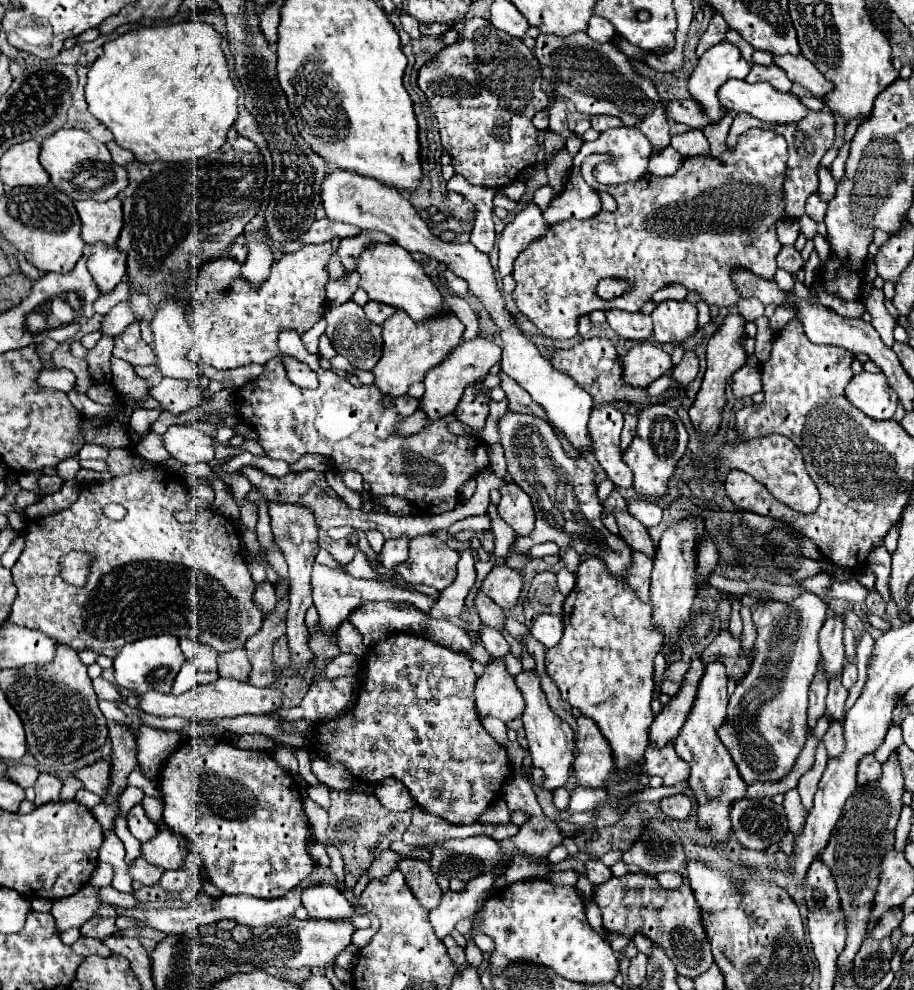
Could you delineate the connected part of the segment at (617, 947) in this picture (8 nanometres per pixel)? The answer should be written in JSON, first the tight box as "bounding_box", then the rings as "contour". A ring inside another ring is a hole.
{"bounding_box":[604,932,630,954],"contour":[[[608,932],[608,934],[604,934],[604,936],[606,936],[606,942],[610,944],[610,948],[612,948],[616,954],[620,954],[620,950],[630,942],[628,938],[624,938],[624,936],[620,936],[620,934],[614,934],[614,936],[612,936],[612,934]]]}

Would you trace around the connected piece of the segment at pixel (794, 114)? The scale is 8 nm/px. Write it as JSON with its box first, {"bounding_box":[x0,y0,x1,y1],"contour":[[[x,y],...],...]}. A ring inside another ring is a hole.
{"bounding_box":[718,80,806,122],"contour":[[[728,80],[720,86],[718,100],[728,112],[748,112],[764,122],[796,122],[806,114],[806,108],[794,94],[780,94],[766,82],[748,84],[746,80]]]}

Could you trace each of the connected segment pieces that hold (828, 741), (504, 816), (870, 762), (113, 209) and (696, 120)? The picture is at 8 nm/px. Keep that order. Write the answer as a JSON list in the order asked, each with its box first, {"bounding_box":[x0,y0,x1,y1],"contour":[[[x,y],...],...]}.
[{"bounding_box":[824,722,844,756],"contour":[[[832,722],[828,732],[824,734],[824,744],[828,750],[828,756],[838,756],[844,750],[844,728],[842,722]]]},{"bounding_box":[480,800,510,824],"contour":[[[494,800],[492,806],[488,806],[486,814],[480,816],[480,822],[490,822],[490,824],[508,824],[510,822],[510,810],[504,800]]]},{"bounding_box":[858,754,880,784],"contour":[[[866,754],[860,764],[858,764],[858,784],[866,784],[866,782],[872,782],[880,776],[880,762],[874,760],[872,754]]]},{"bounding_box":[74,198,122,244],"contour":[[[112,198],[108,202],[78,200],[74,202],[82,220],[82,238],[86,244],[106,242],[116,244],[122,230],[122,202]]]},{"bounding_box":[668,100,710,130],"contour":[[[672,100],[668,104],[668,110],[670,110],[670,116],[676,122],[688,124],[690,128],[700,128],[702,130],[710,122],[710,118],[704,114],[700,104],[694,102],[694,100]]]}]

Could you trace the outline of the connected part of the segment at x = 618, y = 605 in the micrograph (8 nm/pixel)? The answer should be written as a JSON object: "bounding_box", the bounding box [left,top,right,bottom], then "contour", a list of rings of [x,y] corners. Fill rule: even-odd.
{"bounding_box":[546,558,664,768],"contour":[[[586,558],[578,566],[576,586],[564,602],[564,636],[546,652],[546,674],[558,686],[562,698],[590,716],[614,750],[616,768],[636,762],[648,742],[648,726],[654,722],[650,708],[654,696],[654,658],[662,650],[664,640],[652,630],[652,608],[640,602],[626,582],[610,578],[598,558]]]}

